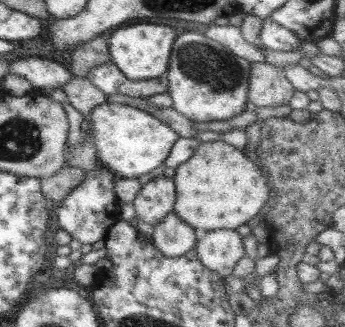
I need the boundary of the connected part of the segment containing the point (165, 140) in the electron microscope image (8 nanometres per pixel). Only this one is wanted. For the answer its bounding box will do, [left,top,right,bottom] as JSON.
[90,102,180,180]

